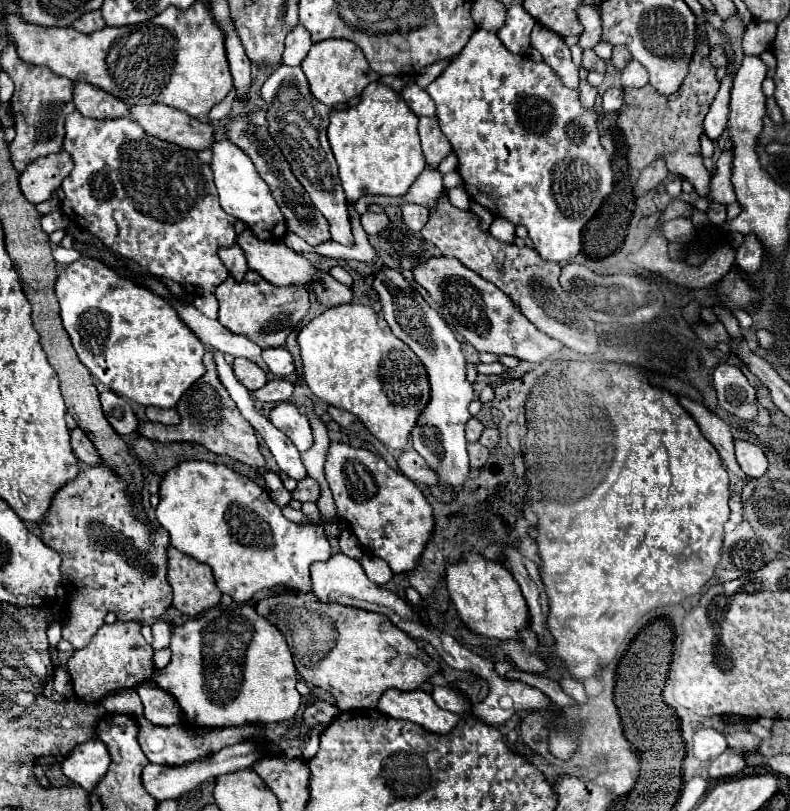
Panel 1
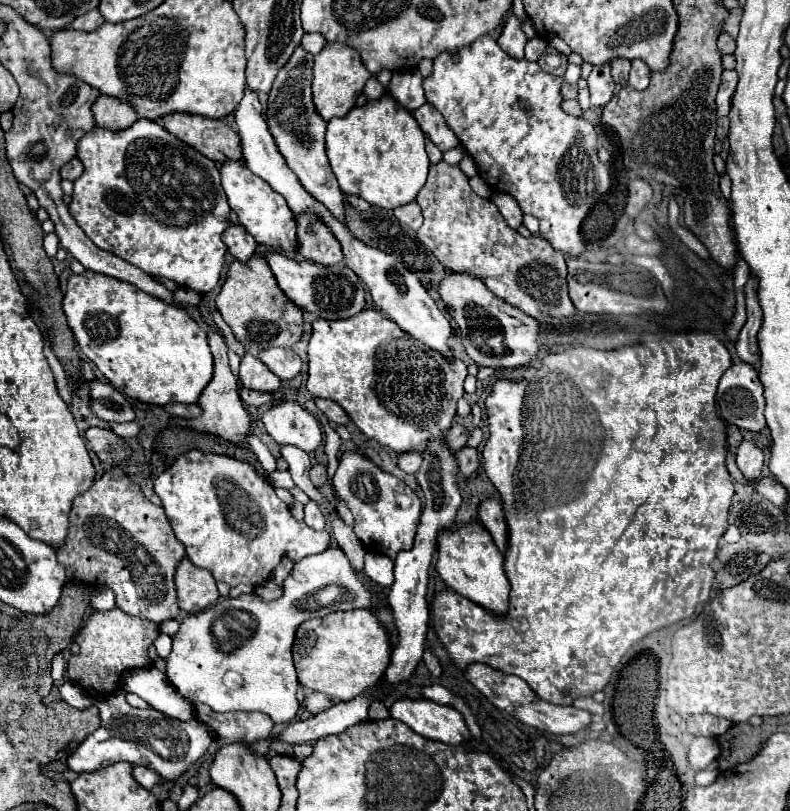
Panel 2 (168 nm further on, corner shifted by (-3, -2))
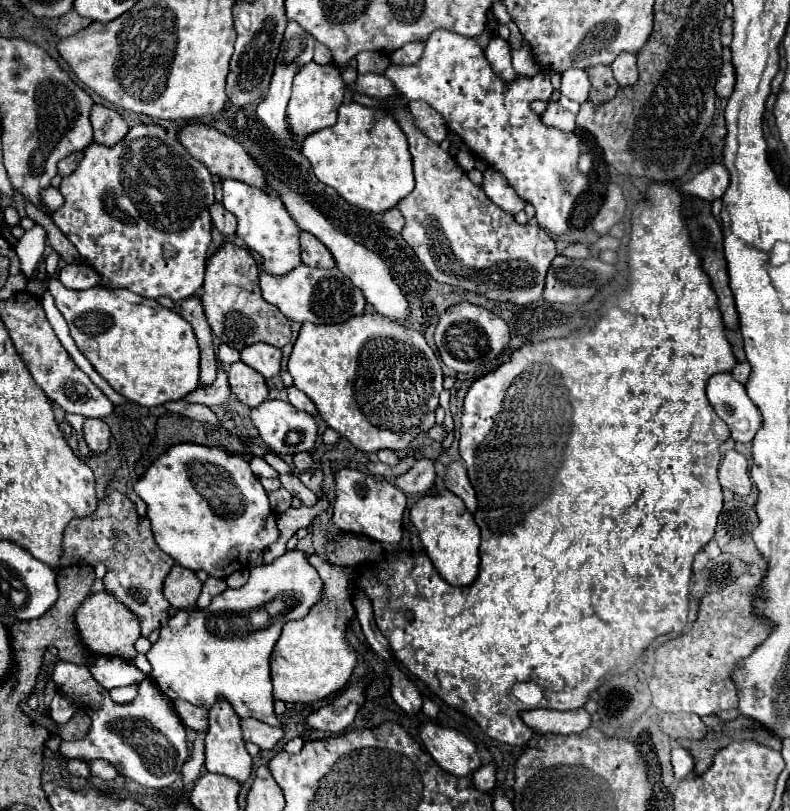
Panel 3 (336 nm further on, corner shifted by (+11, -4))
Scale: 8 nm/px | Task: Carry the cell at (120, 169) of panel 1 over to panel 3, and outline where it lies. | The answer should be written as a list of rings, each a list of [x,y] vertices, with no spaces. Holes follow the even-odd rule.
[[[160,124],[132,126],[124,142],[118,142],[112,148],[92,142],[84,150],[80,166],[70,176],[62,178],[60,192],[66,202],[52,214],[52,220],[76,246],[80,258],[98,272],[100,286],[108,290],[126,288],[148,300],[168,296],[174,302],[184,300],[202,288],[212,230],[212,174],[202,162],[194,160],[176,138],[168,136]]]

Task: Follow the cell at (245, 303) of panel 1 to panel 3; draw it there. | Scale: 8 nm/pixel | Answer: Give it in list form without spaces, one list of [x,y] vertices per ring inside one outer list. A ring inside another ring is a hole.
[[[232,242],[222,244],[206,262],[206,274],[202,284],[202,306],[212,332],[230,348],[242,350],[254,342],[268,342],[276,348],[284,348],[290,342],[290,322],[280,310],[262,298],[258,286],[260,268],[246,248]]]

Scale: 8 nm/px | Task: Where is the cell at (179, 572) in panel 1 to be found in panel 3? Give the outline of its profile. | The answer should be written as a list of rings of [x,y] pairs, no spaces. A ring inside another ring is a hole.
[[[174,564],[168,578],[164,580],[164,596],[172,608],[188,610],[194,608],[202,590],[202,582],[196,574],[180,564]]]

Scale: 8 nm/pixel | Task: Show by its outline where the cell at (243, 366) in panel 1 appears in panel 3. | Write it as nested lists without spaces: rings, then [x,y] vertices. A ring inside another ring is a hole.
[[[234,362],[228,370],[228,382],[232,394],[246,406],[260,406],[268,398],[268,386],[262,374],[256,374],[244,362]]]

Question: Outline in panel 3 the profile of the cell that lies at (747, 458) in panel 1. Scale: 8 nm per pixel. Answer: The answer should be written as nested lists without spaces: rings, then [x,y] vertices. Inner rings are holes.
[[[728,450],[718,468],[718,478],[722,488],[738,496],[748,496],[752,490],[752,480],[748,474],[748,460],[736,450]]]

